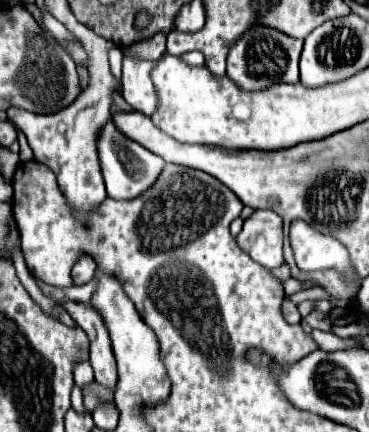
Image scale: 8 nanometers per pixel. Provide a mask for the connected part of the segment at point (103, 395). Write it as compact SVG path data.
M93 381L93 383L85 385L85 389L83 389L83 403L85 403L85 409L89 413L93 413L95 407L99 407L103 403L113 403L113 393L111 393L111 389L101 387L97 381Z

